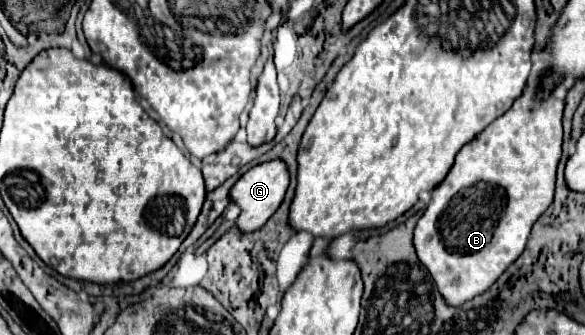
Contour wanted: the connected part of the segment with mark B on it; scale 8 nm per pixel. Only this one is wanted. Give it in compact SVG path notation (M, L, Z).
M534 73L514 105L458 151L454 167L432 191L432 199L416 223L414 247L418 259L430 271L448 305L462 305L464 301L484 293L506 271L506 267L520 257L532 225L552 203L556 165L562 155L564 101L558 99L554 91L548 99L536 99L540 75L544 73Z

